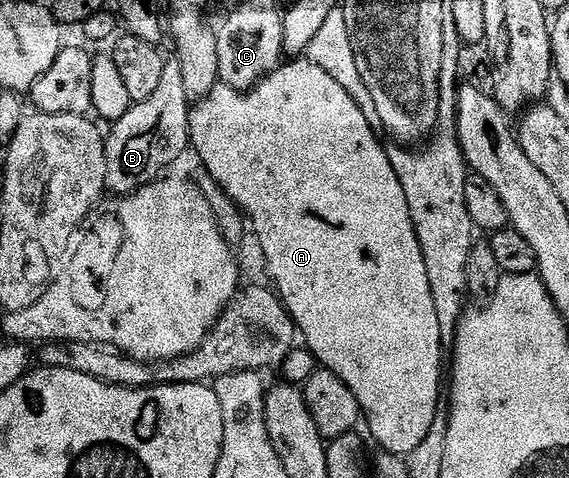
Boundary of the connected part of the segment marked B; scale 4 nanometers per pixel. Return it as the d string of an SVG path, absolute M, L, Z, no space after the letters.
M172 57L162 69L162 81L158 90L146 101L133 103L132 108L117 123L111 124L107 132L104 152L106 153L105 188L113 196L130 195L148 183L154 183L165 174L171 163L176 163L190 147L188 137L188 112L190 104L186 97L182 65Z

